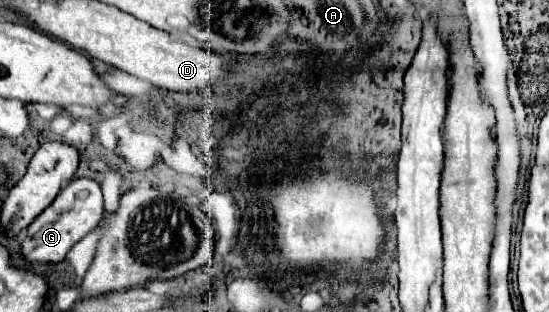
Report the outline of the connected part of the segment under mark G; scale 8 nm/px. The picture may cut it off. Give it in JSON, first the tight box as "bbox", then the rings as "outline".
{"bbox":[21,178,105,262],"outline":[[[77,178],[71,180],[53,200],[45,212],[41,212],[31,226],[27,228],[23,242],[21,242],[21,254],[29,262],[61,262],[67,252],[77,244],[81,238],[85,238],[89,232],[93,232],[105,214],[103,194],[97,180],[91,178]]]}

